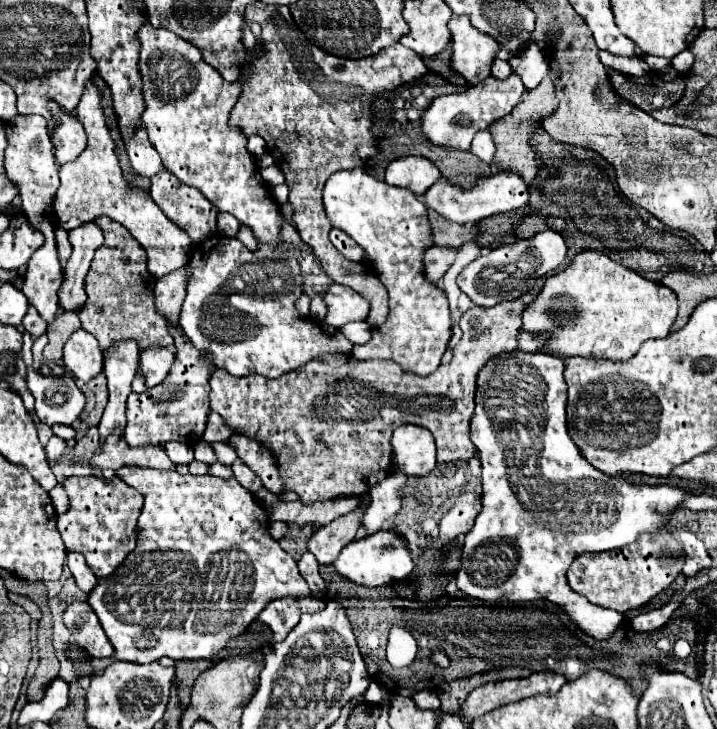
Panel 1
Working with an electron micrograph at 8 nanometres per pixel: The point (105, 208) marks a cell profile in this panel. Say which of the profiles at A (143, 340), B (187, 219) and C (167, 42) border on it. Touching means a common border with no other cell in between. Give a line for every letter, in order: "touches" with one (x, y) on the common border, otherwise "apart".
A: touches (133, 237)
B: touches (170, 219)
C: touches (189, 258)

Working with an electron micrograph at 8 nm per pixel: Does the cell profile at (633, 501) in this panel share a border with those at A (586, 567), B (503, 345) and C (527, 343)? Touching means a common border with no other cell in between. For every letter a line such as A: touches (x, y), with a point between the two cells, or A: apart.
A: touches (602, 551)
B: touches (475, 396)
C: touches (529, 351)

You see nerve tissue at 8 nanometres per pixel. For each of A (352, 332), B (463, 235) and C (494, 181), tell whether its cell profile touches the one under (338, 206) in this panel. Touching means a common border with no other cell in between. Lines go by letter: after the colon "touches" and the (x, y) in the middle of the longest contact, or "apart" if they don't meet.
A: touches (368, 339)
B: touches (429, 228)
C: touches (424, 203)

